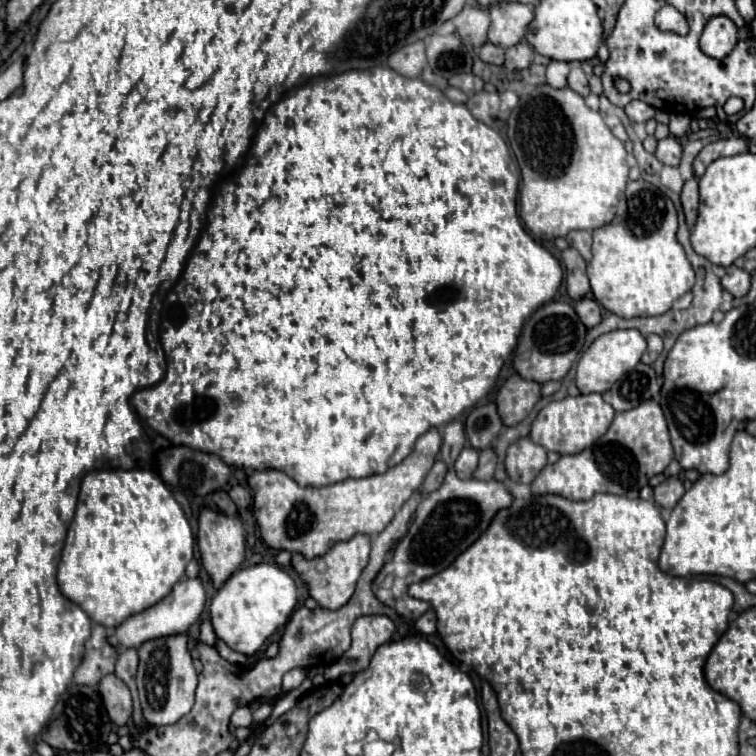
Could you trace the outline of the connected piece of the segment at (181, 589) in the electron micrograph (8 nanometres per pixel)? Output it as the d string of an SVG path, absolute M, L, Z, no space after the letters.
M181 579L175 583L173 591L165 599L161 599L157 605L153 605L137 615L131 615L121 625L117 625L117 629L113 629L113 633L109 633L109 643L113 643L113 647L129 649L129 647L139 647L151 639L185 633L199 619L203 605L205 605L205 589L201 585L201 579Z

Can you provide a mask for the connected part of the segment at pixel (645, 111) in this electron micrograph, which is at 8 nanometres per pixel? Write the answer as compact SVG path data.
M631 101L627 107L625 107L625 113L631 121L637 121L637 123L645 123L647 119L653 119L655 117L655 109L649 107L647 103L643 101Z

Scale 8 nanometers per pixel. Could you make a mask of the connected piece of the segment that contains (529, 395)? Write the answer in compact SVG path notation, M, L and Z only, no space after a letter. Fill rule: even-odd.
M511 375L497 393L497 411L503 425L511 427L521 423L533 409L539 399L541 385L521 379L519 375Z

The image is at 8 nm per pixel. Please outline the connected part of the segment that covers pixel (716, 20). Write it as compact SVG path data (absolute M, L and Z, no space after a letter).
M713 17L701 35L701 51L713 59L723 59L727 57L733 47L737 45L737 27L733 25L731 19L725 17Z

